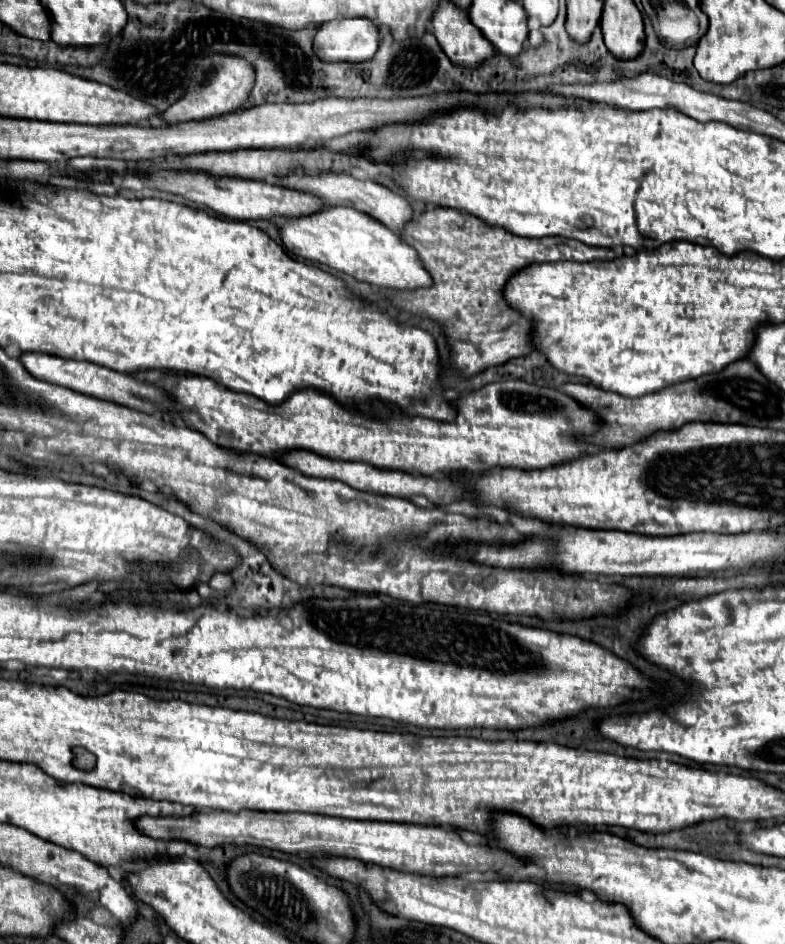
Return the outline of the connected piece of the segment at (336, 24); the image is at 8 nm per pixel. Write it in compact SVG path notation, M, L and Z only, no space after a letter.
M341 18L319 26L313 50L327 62L365 62L379 48L379 28L369 18Z

